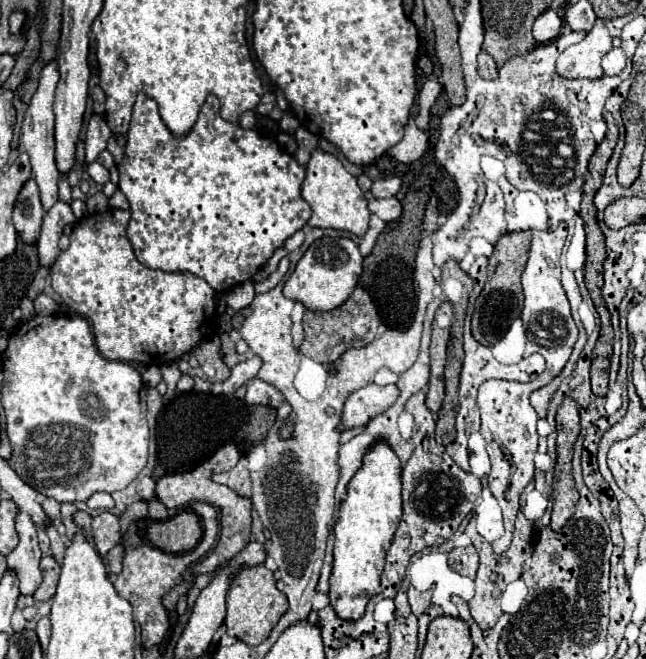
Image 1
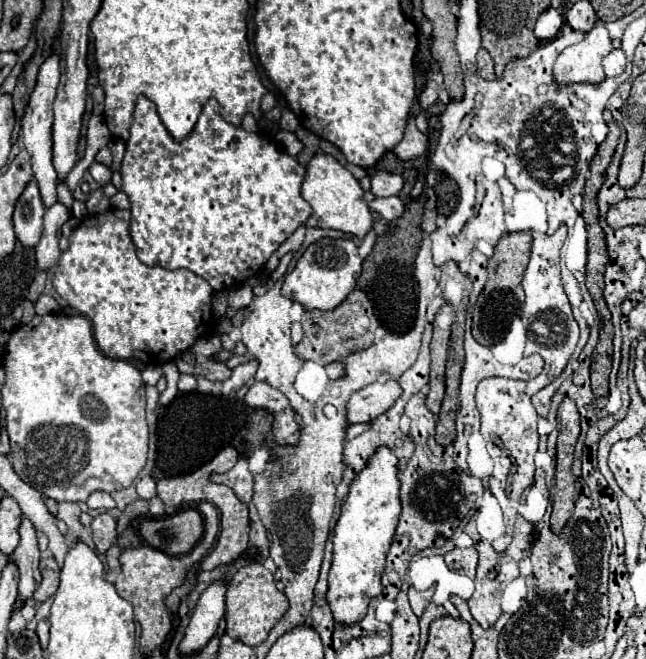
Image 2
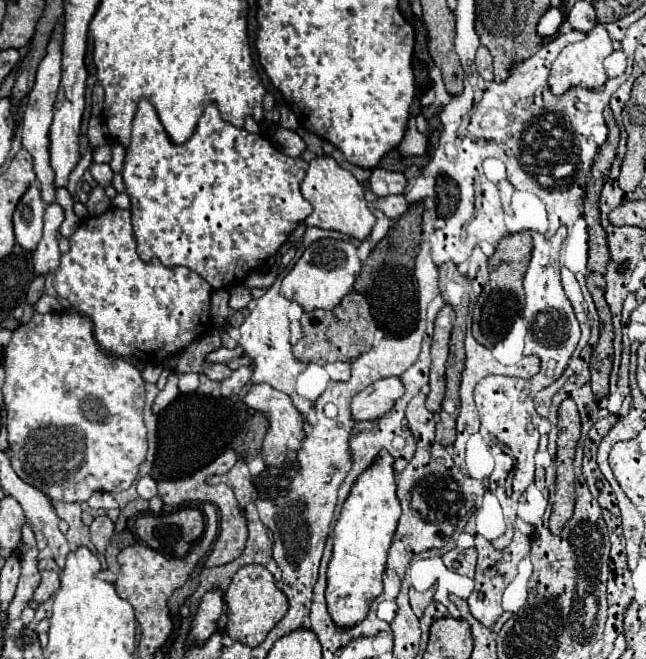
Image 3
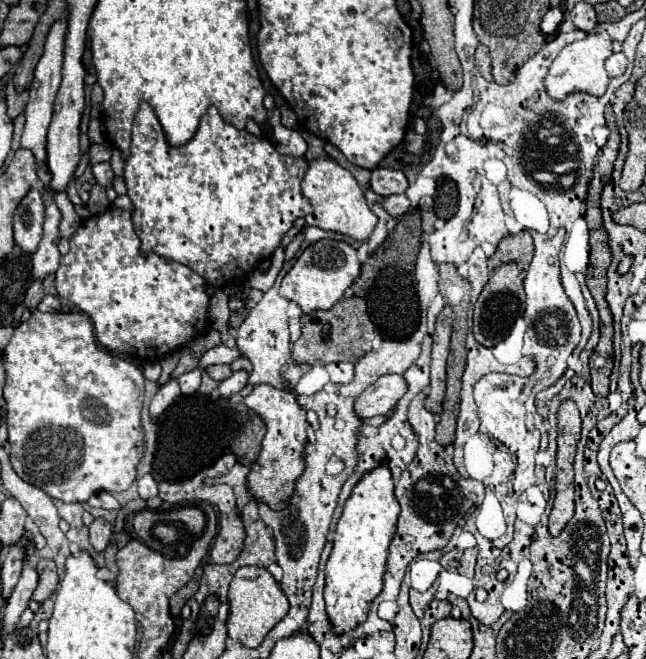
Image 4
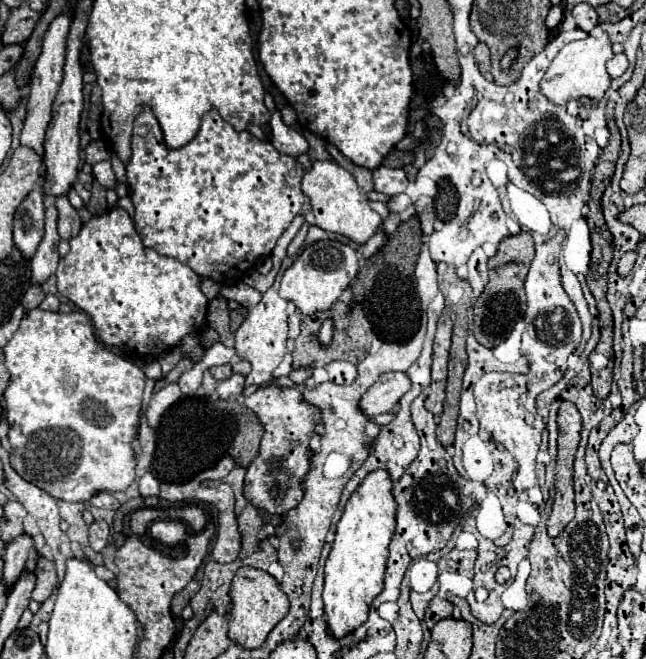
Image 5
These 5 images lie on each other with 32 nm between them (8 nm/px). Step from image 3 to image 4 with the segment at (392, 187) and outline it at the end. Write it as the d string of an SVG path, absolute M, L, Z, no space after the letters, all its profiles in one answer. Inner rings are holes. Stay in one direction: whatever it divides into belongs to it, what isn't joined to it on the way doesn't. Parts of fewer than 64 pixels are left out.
M376 168L370 178L370 188L380 196L392 196L402 194L406 190L408 182L404 172L400 170L388 170L388 168Z

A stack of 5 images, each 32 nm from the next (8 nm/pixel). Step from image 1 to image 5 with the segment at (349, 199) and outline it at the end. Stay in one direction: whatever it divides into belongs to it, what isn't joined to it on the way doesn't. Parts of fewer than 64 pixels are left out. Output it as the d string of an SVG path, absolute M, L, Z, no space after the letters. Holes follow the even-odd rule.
M332 160L312 162L312 168L302 178L302 192L310 198L310 204L312 204L312 212L304 216L306 222L312 226L318 226L326 232L348 236L356 244L364 244L380 226L380 216L370 208L354 176Z

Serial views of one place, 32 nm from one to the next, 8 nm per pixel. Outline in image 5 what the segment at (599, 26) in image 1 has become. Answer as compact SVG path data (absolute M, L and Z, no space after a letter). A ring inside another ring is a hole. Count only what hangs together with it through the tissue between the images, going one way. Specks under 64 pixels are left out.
M602 32L600 36L588 36L584 40L574 40L566 44L552 60L548 72L540 82L540 88L554 104L566 104L570 98L576 96L590 96L592 102L596 102L604 96L612 80L604 68L606 60L610 58L612 58L612 42L608 40L606 32Z

